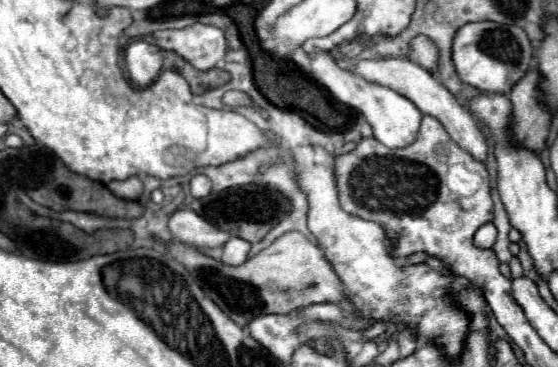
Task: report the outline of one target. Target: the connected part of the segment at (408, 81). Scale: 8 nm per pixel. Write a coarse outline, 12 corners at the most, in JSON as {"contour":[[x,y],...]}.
{"contour":[[359,59],[351,73],[389,87],[439,119],[485,163],[473,115],[435,75],[409,59]]}

